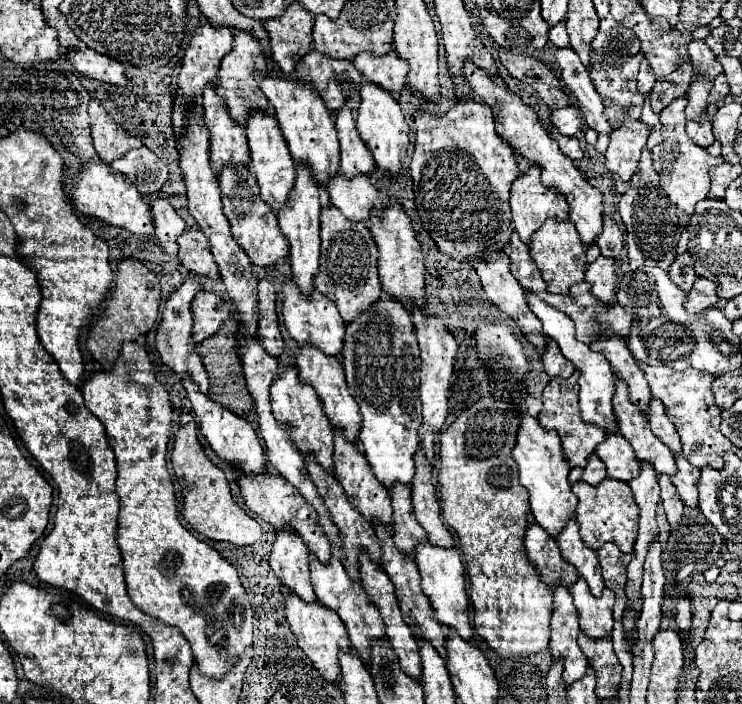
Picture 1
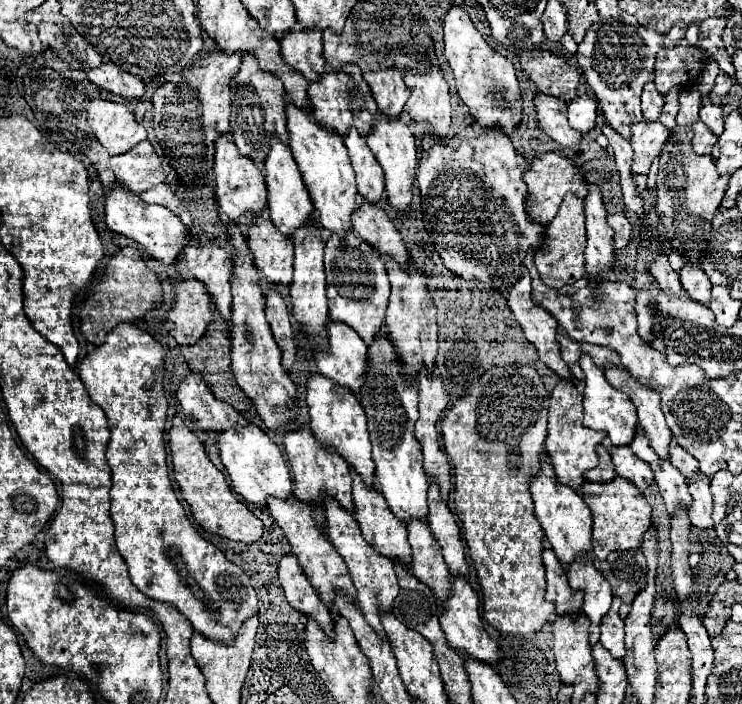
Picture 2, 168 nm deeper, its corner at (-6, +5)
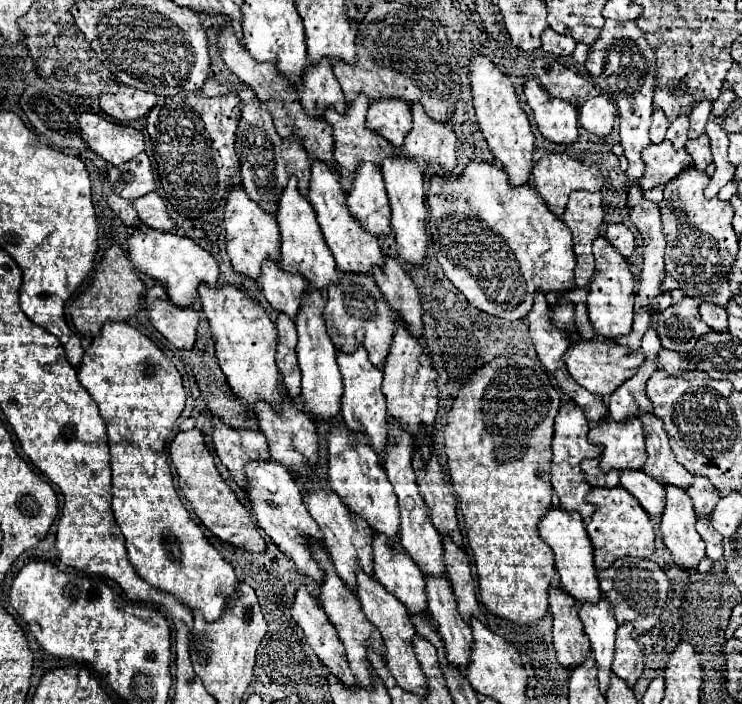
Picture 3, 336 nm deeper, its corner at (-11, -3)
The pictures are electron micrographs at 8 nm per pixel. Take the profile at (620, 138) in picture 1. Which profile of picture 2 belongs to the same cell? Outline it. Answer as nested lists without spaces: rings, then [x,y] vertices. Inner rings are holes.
[[[635,122],[631,146],[635,150],[635,158],[631,164],[631,172],[635,174],[647,174],[649,166],[655,156],[663,152],[663,144],[669,138],[669,130],[661,122]]]

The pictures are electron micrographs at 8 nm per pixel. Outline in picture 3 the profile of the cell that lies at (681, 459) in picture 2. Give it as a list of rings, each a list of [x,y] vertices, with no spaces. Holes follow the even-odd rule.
[[[702,476],[694,478],[694,484],[688,488],[688,496],[692,498],[694,512],[700,518],[708,518],[716,508],[716,502],[720,500],[718,490],[708,482],[708,478],[702,478]]]

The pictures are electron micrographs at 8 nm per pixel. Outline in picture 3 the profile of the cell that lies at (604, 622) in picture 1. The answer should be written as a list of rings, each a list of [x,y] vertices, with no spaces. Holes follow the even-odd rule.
[[[622,624],[618,626],[616,632],[616,654],[614,654],[614,674],[622,678],[630,688],[638,682],[644,670],[644,656],[636,640],[632,638],[632,624]]]

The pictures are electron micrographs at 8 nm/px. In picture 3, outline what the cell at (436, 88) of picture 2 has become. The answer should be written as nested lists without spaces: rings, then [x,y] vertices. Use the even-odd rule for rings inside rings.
[[[412,104],[412,116],[414,126],[400,148],[400,156],[414,158],[422,164],[440,164],[446,172],[452,172],[456,168],[456,136],[452,126],[428,118],[422,104]]]

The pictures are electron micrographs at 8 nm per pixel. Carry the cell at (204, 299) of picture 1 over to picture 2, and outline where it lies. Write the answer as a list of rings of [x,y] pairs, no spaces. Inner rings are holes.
[[[183,280],[177,284],[175,304],[167,316],[167,330],[177,344],[195,344],[211,324],[215,314],[207,288],[197,280]]]

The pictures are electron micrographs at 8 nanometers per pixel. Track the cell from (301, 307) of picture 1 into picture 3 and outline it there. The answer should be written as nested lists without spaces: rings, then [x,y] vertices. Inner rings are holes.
[[[360,348],[354,354],[340,352],[338,366],[340,366],[342,382],[344,382],[344,396],[342,396],[342,418],[344,418],[344,424],[348,426],[348,430],[352,430],[356,434],[358,432],[364,434],[368,438],[370,446],[376,448],[378,458],[382,460],[386,438],[388,438],[386,400],[384,400],[382,390],[380,390],[380,386],[382,386],[382,370],[368,362],[368,356],[366,356],[364,348]]]

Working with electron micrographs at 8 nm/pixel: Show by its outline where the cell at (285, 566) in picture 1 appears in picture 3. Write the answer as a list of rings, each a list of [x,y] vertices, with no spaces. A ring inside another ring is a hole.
[[[300,586],[296,592],[292,618],[302,628],[306,642],[312,646],[318,660],[330,670],[330,674],[334,674],[344,686],[356,686],[356,678],[348,668],[340,638],[332,622],[328,620],[324,608],[306,590],[306,586]]]

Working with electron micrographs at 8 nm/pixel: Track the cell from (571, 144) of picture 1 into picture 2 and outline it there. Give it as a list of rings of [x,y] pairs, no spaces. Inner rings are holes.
[[[537,94],[535,98],[539,126],[547,136],[551,136],[561,146],[573,146],[581,142],[581,132],[567,124],[567,104],[555,96]]]

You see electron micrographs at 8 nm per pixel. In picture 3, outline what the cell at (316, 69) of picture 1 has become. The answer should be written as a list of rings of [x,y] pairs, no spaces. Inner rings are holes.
[[[360,94],[348,106],[346,114],[338,114],[332,108],[328,108],[324,112],[324,120],[328,120],[328,124],[334,128],[334,158],[338,162],[340,172],[344,172],[346,176],[352,176],[352,170],[356,170],[356,166],[360,166],[360,162],[372,162],[374,166],[380,166],[380,162],[384,158],[396,156],[396,150],[390,142],[386,142],[382,136],[378,136],[366,128],[366,124],[364,124],[366,122],[366,110],[368,110],[368,98],[364,94]]]

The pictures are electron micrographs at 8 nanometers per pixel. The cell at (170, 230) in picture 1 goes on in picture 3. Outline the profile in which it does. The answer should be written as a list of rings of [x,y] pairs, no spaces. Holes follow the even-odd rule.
[[[150,192],[150,194],[134,200],[132,206],[138,212],[138,218],[142,220],[142,224],[146,224],[148,228],[166,230],[166,232],[174,230],[174,222],[168,216],[166,204],[164,204],[164,200],[156,192]]]

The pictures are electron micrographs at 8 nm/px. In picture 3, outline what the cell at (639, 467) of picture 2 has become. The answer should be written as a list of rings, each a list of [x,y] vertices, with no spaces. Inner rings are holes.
[[[626,470],[620,472],[620,486],[626,488],[632,496],[636,496],[636,500],[650,518],[660,520],[666,502],[666,490],[660,488],[654,478],[650,478],[642,470]]]

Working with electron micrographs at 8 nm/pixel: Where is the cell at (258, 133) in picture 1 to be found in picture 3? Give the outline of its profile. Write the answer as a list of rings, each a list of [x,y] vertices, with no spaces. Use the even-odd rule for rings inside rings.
[[[290,178],[286,190],[280,196],[280,208],[278,208],[278,226],[280,226],[280,234],[282,234],[282,258],[280,264],[286,272],[290,274],[302,274],[312,288],[326,292],[328,286],[338,282],[338,270],[336,270],[336,262],[332,258],[332,252],[328,250],[324,238],[322,238],[322,230],[316,222],[316,214],[314,208],[310,206],[310,202],[298,192],[296,188],[296,178]]]

